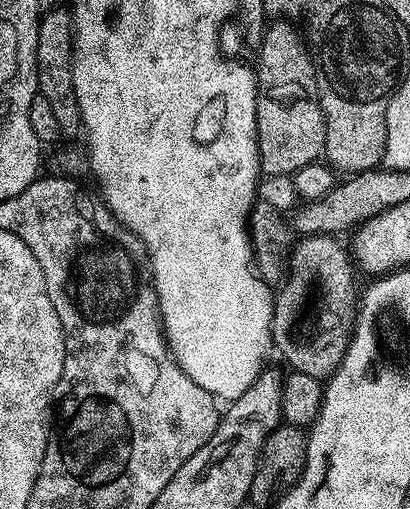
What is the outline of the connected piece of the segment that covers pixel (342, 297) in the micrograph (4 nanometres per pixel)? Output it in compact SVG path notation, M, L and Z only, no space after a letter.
M305 235L291 245L292 257L286 260L286 275L279 285L272 302L271 347L280 351L280 356L293 372L310 374L317 378L332 375L338 362L344 357L348 337L352 335L354 305L358 300L358 287L352 281L353 263L347 247L339 244L335 235Z

